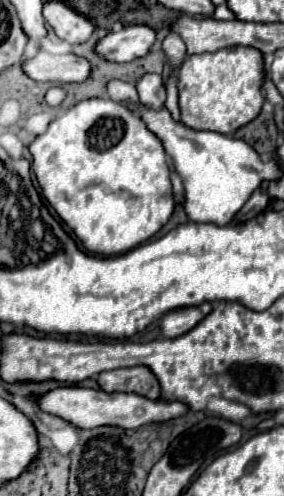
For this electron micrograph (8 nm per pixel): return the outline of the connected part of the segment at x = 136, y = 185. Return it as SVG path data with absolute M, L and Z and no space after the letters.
M103 97L79 101L61 117L55 117L47 131L29 145L29 151L33 155L35 177L47 203L73 229L77 239L91 253L125 253L155 235L173 213L175 201L165 149L161 141L145 127L141 117L129 111L123 103Z

